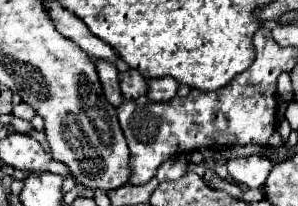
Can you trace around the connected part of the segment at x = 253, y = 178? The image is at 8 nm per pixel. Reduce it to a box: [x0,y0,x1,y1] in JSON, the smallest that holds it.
[226,155,272,189]

